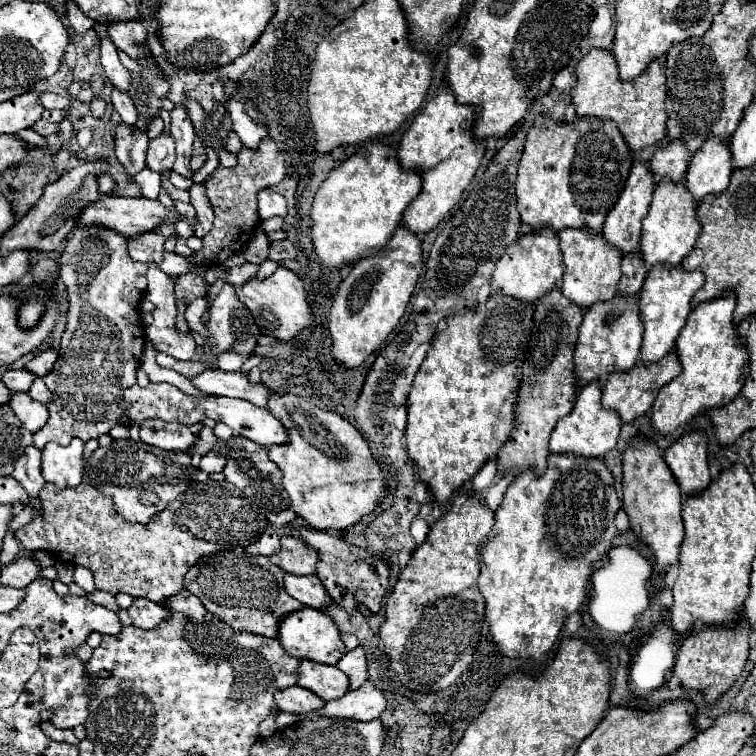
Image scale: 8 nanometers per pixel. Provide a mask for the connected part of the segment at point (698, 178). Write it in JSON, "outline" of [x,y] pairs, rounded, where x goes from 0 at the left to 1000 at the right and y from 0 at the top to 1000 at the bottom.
{"outline":[[[937,184],[915,208],[907,229],[907,250],[918,269],[934,258],[952,258],[966,242],[966,194],[952,184]]]}

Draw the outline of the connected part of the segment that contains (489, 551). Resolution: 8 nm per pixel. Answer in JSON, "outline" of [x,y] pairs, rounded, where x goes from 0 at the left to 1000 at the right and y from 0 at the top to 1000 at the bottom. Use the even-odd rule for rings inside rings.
{"outline":[[[728,602],[725,620],[717,631],[696,623],[675,639],[664,668],[656,673],[656,692],[648,702],[648,713],[638,724],[638,753],[632,766],[643,798],[648,843],[664,866],[704,880],[722,872],[749,816],[757,808],[762,811],[775,792],[780,763],[791,742],[802,739],[810,726],[810,713],[815,710],[812,681],[817,673],[820,660],[812,649],[812,634],[796,607]]]}

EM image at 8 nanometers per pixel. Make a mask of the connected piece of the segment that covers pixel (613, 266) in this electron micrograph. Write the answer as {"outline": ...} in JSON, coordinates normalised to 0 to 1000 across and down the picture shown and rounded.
{"outline":[[[746,303],[738,308],[741,313],[741,329],[746,340],[746,369],[743,369],[743,390],[770,406],[772,411],[783,406],[788,398],[804,398],[812,396],[817,388],[817,372],[820,372],[820,345],[823,337],[817,329],[804,327],[799,321],[796,311],[783,311],[767,303]]]}

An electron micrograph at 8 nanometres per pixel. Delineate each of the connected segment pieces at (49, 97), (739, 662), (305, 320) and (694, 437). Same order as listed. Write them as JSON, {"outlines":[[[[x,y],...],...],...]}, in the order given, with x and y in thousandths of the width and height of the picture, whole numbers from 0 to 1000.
{"outlines":[[[[56,123],[53,139],[58,139],[61,144],[87,144],[93,139],[93,134],[87,128],[74,126],[74,123]]],[[[984,819],[984,824],[979,824],[979,829],[974,829],[974,835],[971,832],[958,832],[958,829],[931,829],[926,835],[915,835],[905,845],[905,851],[902,851],[902,856],[897,858],[897,866],[894,866],[892,893],[897,896],[899,906],[907,914],[923,914],[923,917],[929,917],[931,927],[939,930],[939,933],[944,933],[976,901],[976,896],[984,888],[984,880],[987,880],[987,872],[989,872],[989,861],[992,861],[989,843],[992,843],[992,827],[987,824],[987,819]]],[[[368,353],[357,366],[349,366],[349,369],[344,366],[328,369],[328,374],[323,374],[320,380],[312,380],[312,390],[331,409],[331,414],[336,417],[349,443],[360,443],[365,448],[381,451],[389,443],[394,443],[399,435],[413,430],[413,417],[407,411],[402,374],[389,358],[378,353]]],[[[910,573],[878,597],[878,607],[905,657],[926,655],[939,642],[934,575]]]]}

